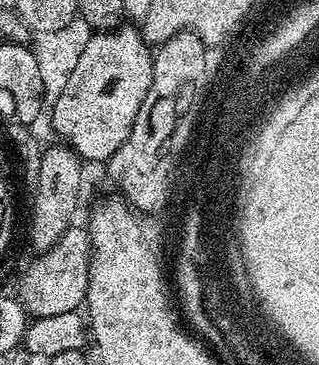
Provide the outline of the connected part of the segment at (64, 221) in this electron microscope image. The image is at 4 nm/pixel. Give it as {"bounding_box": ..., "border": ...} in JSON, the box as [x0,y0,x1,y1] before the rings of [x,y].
{"bounding_box":[29,144,83,251],"border":[[[64,144],[46,145],[47,156],[43,166],[35,171],[37,191],[33,194],[33,223],[29,226],[29,238],[34,251],[51,249],[70,226],[74,225],[77,205],[81,202],[81,166],[83,159],[70,146]]]}

